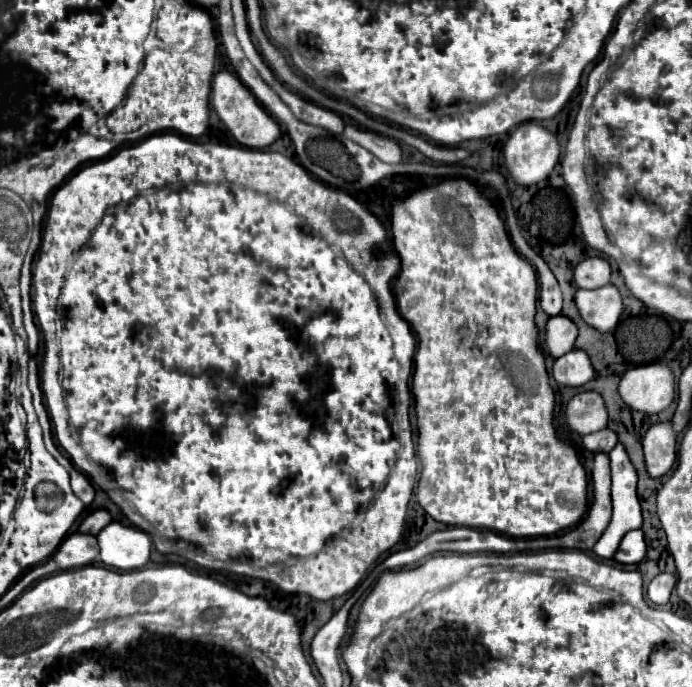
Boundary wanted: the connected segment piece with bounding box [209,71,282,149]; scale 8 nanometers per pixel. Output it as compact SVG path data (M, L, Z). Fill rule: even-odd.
M220 71L218 75L214 75L209 95L209 106L218 113L218 117L225 124L229 133L242 147L264 149L264 147L272 145L282 133L278 123L266 113L266 109L256 101L256 97L248 91L248 87L244 87L242 81L228 71Z

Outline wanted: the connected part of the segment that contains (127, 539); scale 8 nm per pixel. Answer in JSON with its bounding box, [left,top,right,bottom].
[98,521,150,571]

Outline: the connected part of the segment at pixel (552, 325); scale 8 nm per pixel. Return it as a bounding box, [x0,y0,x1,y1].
[544,315,578,359]

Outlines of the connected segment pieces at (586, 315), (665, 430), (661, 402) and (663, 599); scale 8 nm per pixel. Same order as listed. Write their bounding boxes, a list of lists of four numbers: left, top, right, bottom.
[[574,285,622,333],[644,423,676,479],[618,363,674,415],[648,573,676,605]]

